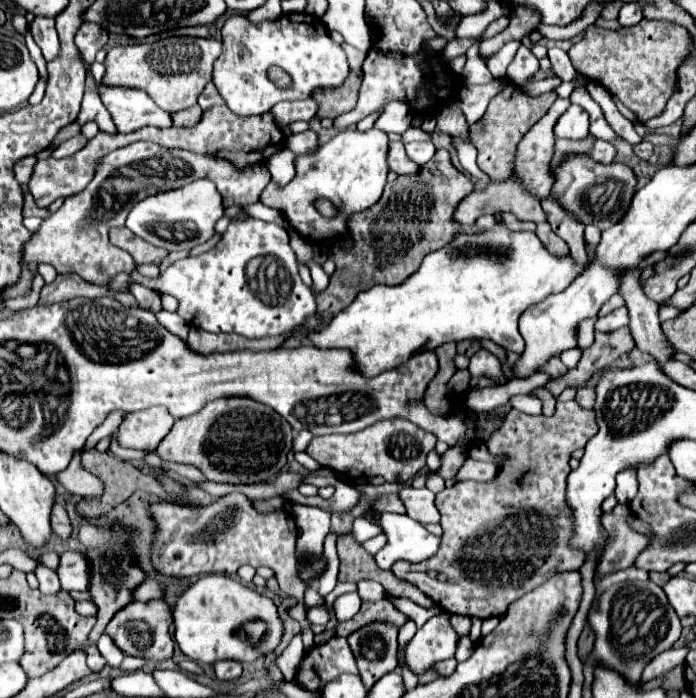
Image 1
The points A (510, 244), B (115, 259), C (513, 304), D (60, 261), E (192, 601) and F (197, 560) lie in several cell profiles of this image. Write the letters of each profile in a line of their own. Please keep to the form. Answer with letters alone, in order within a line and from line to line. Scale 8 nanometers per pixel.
A C
B D
E
F

